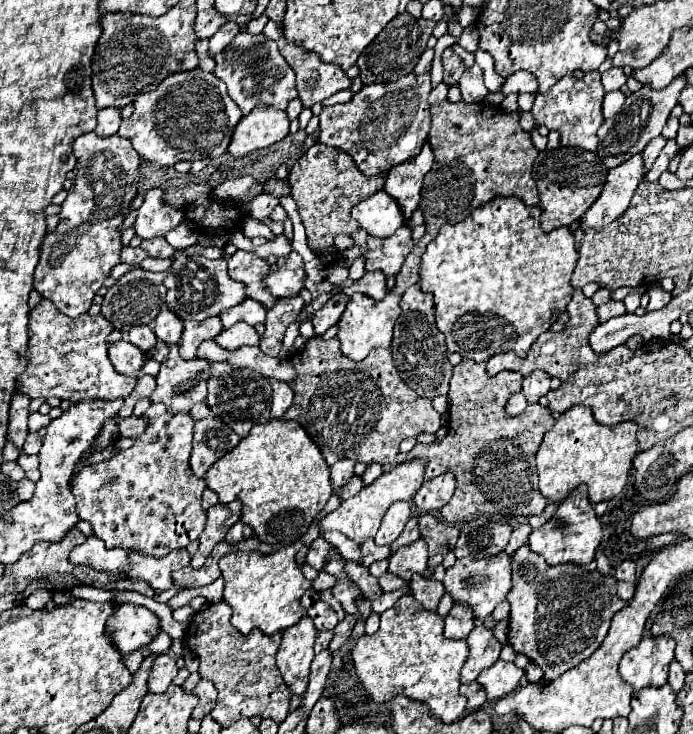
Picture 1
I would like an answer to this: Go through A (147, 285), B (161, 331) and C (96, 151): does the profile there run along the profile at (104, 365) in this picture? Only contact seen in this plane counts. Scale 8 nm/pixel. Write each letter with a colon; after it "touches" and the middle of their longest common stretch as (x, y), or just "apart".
A: touches (107, 320)
B: apart
C: touches (62, 312)

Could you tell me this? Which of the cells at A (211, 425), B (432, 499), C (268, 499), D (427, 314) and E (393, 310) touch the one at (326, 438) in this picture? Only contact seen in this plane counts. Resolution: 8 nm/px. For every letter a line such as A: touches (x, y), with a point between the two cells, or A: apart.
A: apart
B: apart
C: touches (310, 439)
D: touches (402, 378)
E: touches (353, 359)

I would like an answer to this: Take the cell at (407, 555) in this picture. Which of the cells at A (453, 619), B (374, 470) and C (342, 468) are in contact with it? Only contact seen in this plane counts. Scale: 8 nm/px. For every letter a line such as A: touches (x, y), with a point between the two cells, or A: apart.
A: apart
B: apart
C: apart

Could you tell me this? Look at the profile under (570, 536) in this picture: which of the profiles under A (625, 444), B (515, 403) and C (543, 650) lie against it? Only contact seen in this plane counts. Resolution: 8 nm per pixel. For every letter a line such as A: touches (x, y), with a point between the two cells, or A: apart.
A: touches (574, 490)
B: apart
C: touches (546, 560)

